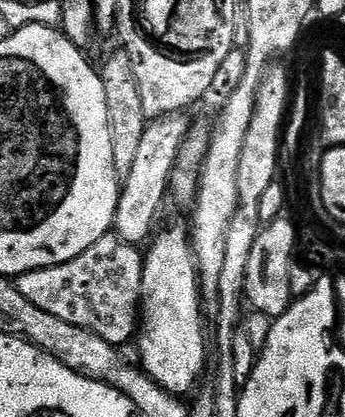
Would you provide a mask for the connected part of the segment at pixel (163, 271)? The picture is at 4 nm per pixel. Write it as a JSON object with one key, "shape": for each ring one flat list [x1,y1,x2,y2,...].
{"shape":[[170,227,163,235,155,234,149,247,150,252,147,250,144,255,140,334,136,339,140,367,168,393,186,397,186,394,189,396,195,390,194,385,206,361,206,322,208,319,204,314,204,304,198,285,198,266,194,260,194,244,187,228,185,231,182,227]]}

